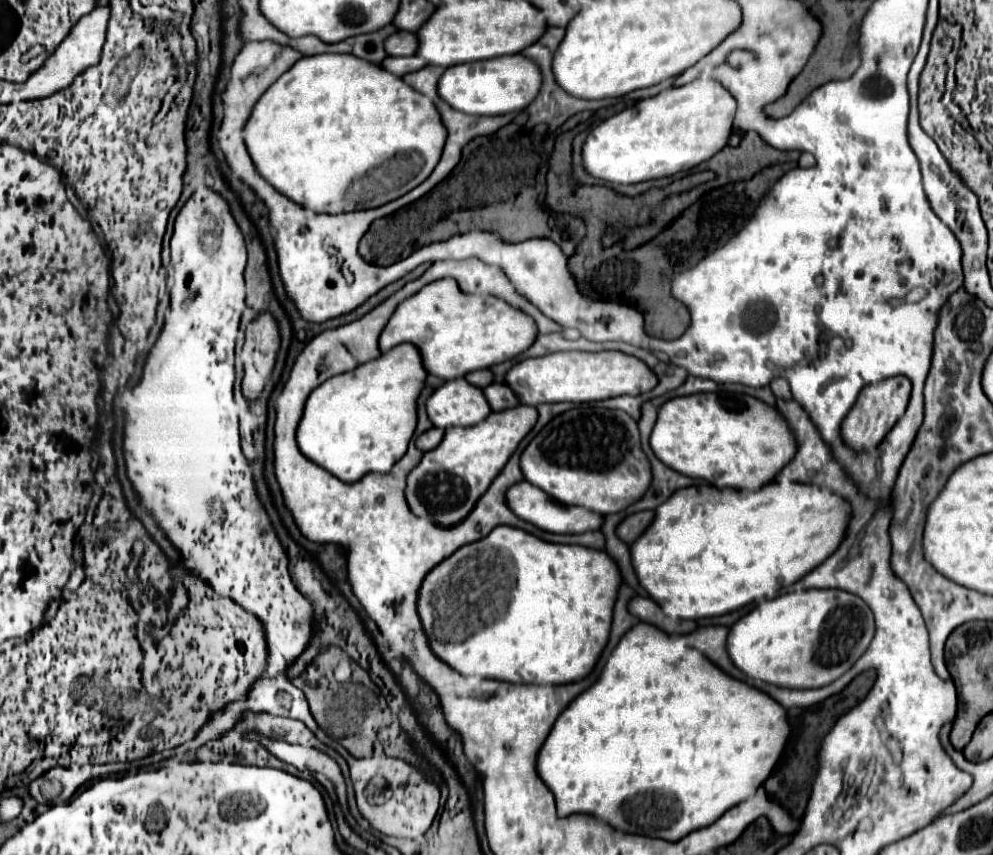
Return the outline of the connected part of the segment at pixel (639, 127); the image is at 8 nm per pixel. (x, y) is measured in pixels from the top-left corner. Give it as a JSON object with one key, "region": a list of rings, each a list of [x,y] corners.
{"region":[[[695,80],[687,86],[665,90],[653,98],[637,102],[637,106],[625,108],[623,112],[599,124],[583,144],[583,164],[593,176],[617,184],[637,184],[691,170],[727,146],[733,130],[735,108],[735,98],[715,80]]]}

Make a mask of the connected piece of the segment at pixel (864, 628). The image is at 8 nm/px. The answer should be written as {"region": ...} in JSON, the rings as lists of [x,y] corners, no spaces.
{"region":[[[825,588],[825,590],[795,590],[773,600],[763,600],[755,610],[743,616],[729,632],[727,652],[733,664],[747,676],[785,686],[785,688],[821,688],[843,676],[869,648],[875,636],[875,620],[871,608],[855,594]]]}

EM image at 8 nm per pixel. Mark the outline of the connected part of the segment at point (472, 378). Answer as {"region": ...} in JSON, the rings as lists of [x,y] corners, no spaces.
{"region":[[[479,370],[479,372],[471,372],[465,376],[471,384],[479,386],[479,388],[487,388],[493,382],[493,372],[491,370]]]}

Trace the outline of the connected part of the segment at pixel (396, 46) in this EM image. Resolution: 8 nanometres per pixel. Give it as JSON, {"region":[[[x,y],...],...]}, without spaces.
{"region":[[[397,32],[385,40],[385,52],[391,56],[413,56],[417,52],[419,40],[415,32]]]}

